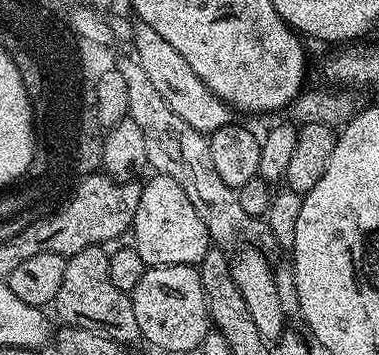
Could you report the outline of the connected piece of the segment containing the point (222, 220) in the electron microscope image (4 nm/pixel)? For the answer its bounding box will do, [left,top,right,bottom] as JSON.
[118,59,250,246]

